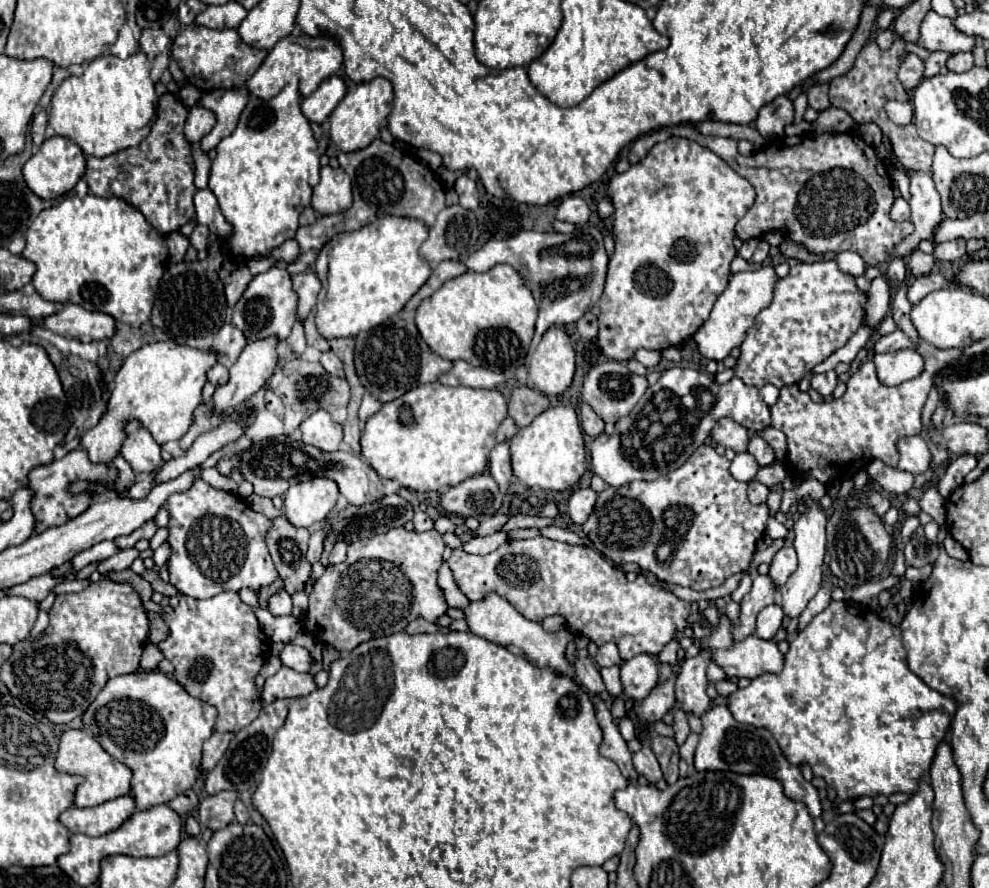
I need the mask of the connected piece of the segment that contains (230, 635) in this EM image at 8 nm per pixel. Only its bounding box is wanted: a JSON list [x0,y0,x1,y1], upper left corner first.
[157,591,269,733]

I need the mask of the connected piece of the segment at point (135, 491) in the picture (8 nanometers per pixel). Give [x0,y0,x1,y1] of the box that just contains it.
[129,473,155,499]

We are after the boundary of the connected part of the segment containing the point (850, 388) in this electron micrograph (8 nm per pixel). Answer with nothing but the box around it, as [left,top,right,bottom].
[771,342,964,485]

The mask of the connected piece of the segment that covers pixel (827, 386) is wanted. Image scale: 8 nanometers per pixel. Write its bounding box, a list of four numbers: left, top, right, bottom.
[811,371,837,397]

